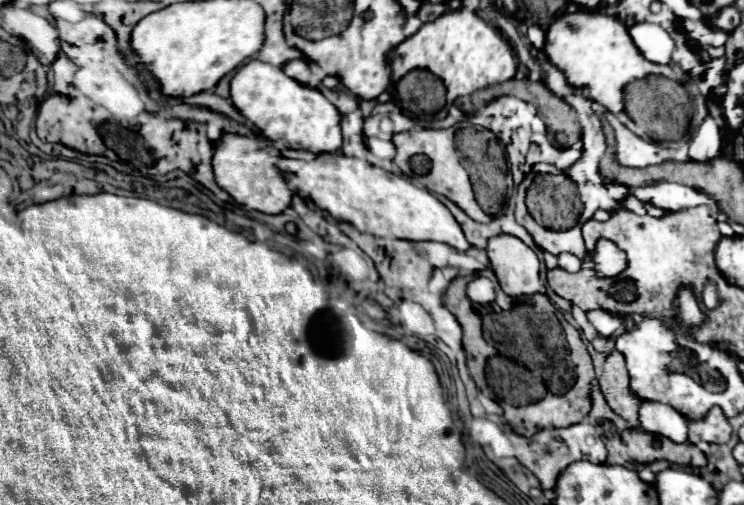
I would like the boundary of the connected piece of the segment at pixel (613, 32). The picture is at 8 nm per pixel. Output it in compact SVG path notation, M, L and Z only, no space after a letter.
M576 11L570 15L562 15L546 31L544 53L564 73L574 93L598 101L614 115L624 111L626 83L646 77L648 73L664 73L664 77L672 77L672 79L676 77L670 65L656 65L644 59L644 55L632 43L628 29L624 29L624 25L616 21L616 17L604 13Z

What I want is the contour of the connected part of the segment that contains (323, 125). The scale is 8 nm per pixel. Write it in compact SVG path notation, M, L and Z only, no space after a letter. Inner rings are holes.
M256 59L248 61L230 81L230 99L248 123L258 127L268 137L284 137L292 149L328 153L338 151L342 145L338 109L318 89L310 89L286 77L280 67Z

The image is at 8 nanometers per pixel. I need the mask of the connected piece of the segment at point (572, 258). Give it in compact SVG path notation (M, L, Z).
M560 253L558 255L558 265L564 271L578 271L582 267L582 261L576 255L572 255L572 253Z

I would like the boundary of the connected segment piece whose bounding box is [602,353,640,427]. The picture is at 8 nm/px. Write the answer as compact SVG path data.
M610 353L606 363L610 363L610 369L604 377L604 385L610 391L610 403L612 409L626 419L632 427L638 427L638 409L640 403L636 397L630 393L630 381L628 381L628 371L624 367L624 357L620 353Z

